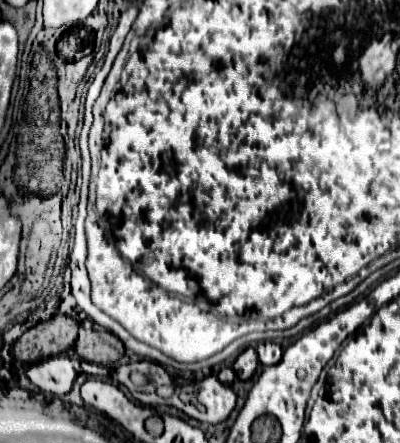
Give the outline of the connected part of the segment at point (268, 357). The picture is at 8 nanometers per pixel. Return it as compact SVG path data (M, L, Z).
M263 342L259 348L257 348L257 354L259 354L259 360L261 364L277 364L279 358L281 358L281 348L273 342Z

